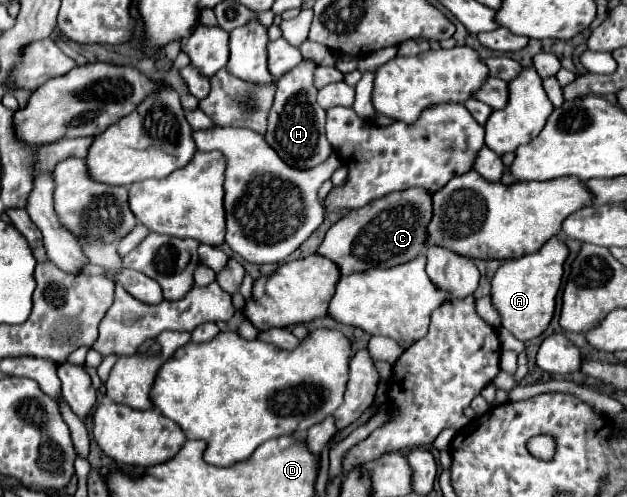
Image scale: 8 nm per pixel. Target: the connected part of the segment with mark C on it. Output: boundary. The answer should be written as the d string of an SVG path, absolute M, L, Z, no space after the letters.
M423 188L393 192L385 198L369 202L365 208L353 210L333 224L321 246L319 256L337 264L341 274L363 272L367 268L393 268L417 258L425 248L425 226L431 220L431 194Z

